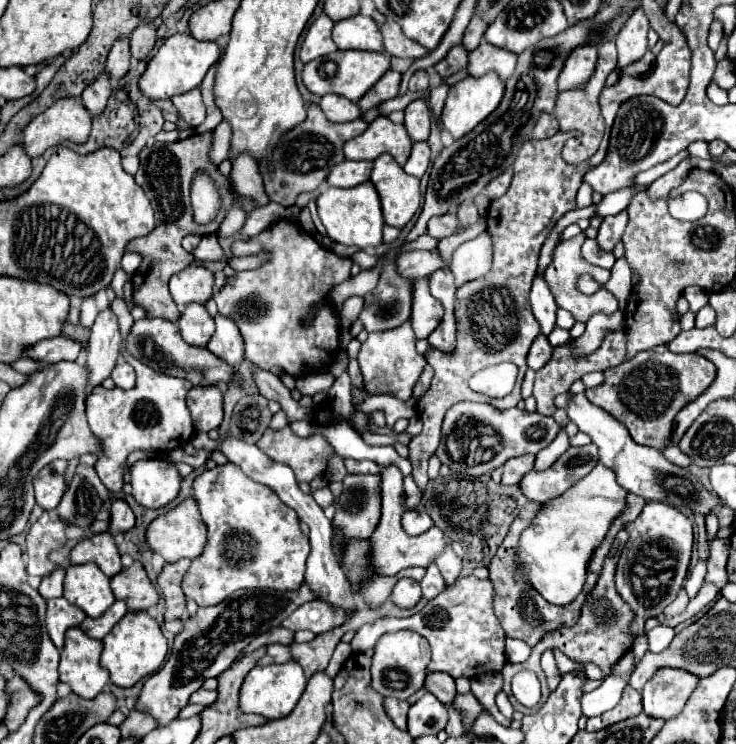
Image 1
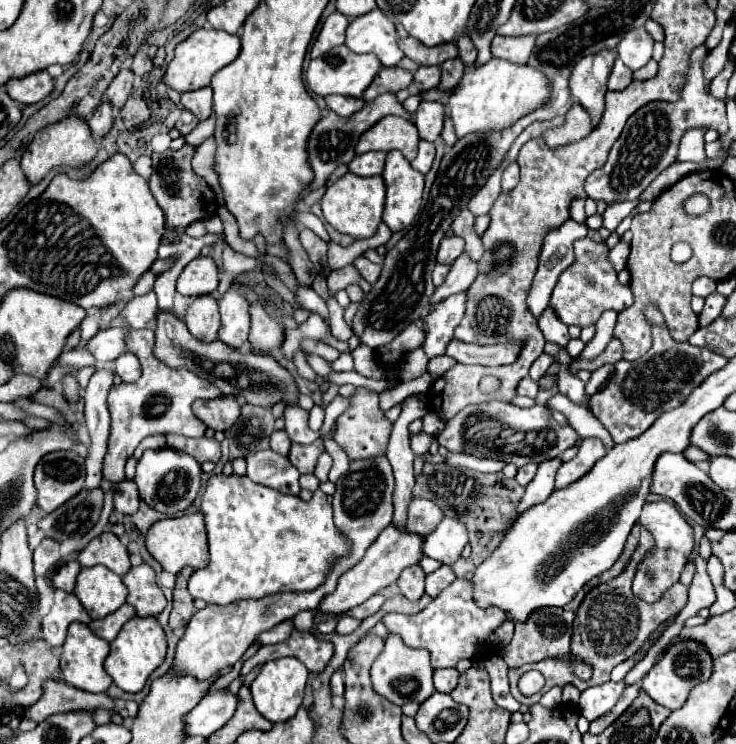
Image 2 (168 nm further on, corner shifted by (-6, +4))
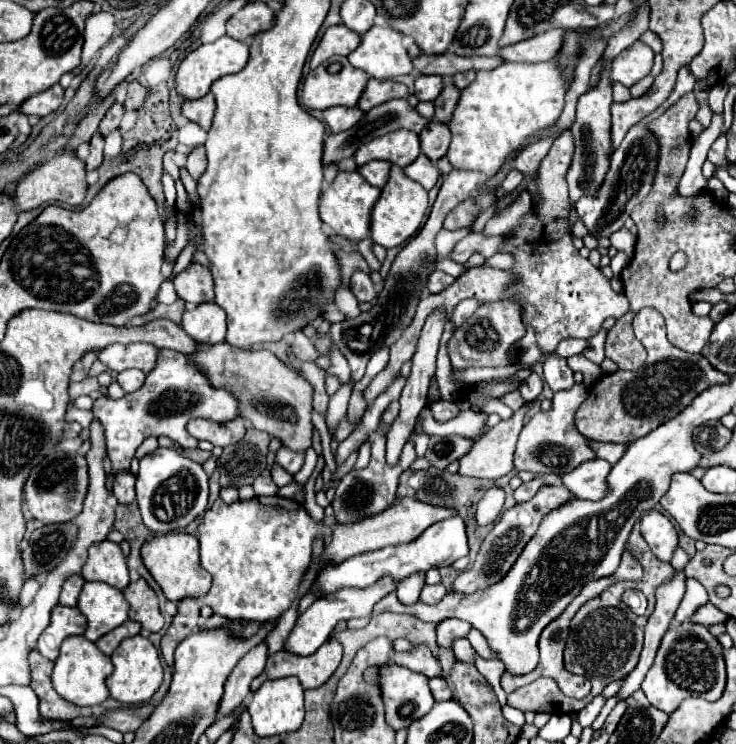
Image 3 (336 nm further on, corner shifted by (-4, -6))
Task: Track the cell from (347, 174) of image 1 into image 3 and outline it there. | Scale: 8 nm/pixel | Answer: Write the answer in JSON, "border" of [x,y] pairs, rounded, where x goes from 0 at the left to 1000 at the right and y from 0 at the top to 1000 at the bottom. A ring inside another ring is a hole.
{"border":[[[504,216],[493,224],[488,224],[485,230],[493,235],[493,241],[510,251],[520,251],[529,241],[529,219],[526,216]]]}

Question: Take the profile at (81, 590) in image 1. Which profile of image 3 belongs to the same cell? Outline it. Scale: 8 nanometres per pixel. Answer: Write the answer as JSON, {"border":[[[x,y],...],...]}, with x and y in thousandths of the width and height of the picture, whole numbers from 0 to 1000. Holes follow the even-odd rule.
{"border":[[[140,781],[115,784],[105,816],[118,829],[115,856],[121,862],[132,862],[137,853],[170,837],[175,824],[175,810],[167,797]]]}

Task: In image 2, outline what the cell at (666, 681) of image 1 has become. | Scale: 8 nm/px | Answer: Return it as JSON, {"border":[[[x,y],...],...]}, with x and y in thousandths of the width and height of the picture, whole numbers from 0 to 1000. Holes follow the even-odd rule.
{"border":[[[920,862],[906,870],[901,883],[874,910],[871,923],[895,948],[906,953],[923,953],[933,942],[933,934],[942,926],[942,921],[961,915],[966,905],[969,905],[969,883],[966,878],[961,878],[961,872],[955,872],[955,867],[950,867],[947,862]]]}

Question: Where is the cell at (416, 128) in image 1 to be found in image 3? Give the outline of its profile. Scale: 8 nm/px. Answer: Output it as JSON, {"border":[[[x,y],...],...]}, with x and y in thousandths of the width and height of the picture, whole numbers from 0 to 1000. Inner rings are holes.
{"border":[[[586,163],[583,171],[577,171],[572,179],[569,179],[569,187],[572,187],[572,203],[594,216],[599,214],[607,200],[610,200],[610,190],[613,190],[613,176],[607,171],[607,165],[596,165],[596,163]]]}

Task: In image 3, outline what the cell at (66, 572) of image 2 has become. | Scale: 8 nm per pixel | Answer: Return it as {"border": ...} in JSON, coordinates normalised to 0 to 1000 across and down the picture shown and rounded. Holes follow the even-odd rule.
{"border":[[[96,773],[94,778],[88,778],[88,784],[86,784],[86,789],[83,789],[80,810],[83,810],[83,813],[91,813],[91,816],[102,816],[113,784],[115,784],[115,778],[113,778],[110,773]]]}

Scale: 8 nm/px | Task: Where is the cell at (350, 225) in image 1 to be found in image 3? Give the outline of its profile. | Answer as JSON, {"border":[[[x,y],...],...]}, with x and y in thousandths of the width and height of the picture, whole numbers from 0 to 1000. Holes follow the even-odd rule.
{"border":[[[485,230],[458,233],[455,243],[436,259],[436,276],[433,276],[436,297],[455,316],[477,321],[477,324],[490,324],[504,310],[504,284],[515,267],[515,259],[518,254],[496,246],[496,241]]]}

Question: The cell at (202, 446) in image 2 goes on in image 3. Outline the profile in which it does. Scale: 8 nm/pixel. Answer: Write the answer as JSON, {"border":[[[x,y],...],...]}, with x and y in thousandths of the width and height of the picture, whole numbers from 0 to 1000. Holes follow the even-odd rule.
{"border":[[[269,601],[246,603],[246,606],[249,612],[255,612],[255,616],[268,622],[276,622],[289,614],[288,608],[272,605]]]}

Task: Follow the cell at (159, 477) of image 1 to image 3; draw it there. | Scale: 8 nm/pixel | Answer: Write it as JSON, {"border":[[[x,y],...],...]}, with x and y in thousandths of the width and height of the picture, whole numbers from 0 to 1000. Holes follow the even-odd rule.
{"border":[[[216,601],[205,612],[197,612],[189,620],[189,636],[186,636],[186,679],[194,695],[194,703],[205,714],[240,714],[254,708],[268,692],[273,692],[281,684],[281,638],[276,628],[238,603],[221,603]]]}

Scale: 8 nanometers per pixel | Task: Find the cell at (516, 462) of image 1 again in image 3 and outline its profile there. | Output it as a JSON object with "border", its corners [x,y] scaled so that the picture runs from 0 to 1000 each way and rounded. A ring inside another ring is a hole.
{"border":[[[727,641],[727,644],[716,647],[716,649],[708,649],[708,655],[700,657],[700,673],[702,673],[702,676],[708,676],[708,673],[719,673],[719,671],[730,663],[730,657],[732,657],[735,652],[738,652],[735,641]]]}

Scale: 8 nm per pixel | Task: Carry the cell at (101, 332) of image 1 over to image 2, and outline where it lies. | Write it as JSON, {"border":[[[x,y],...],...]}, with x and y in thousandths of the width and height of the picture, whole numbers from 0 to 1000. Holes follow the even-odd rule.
{"border":[[[132,496],[115,523],[115,566],[124,585],[124,598],[118,609],[118,644],[115,657],[132,657],[140,644],[140,614],[145,609],[148,590],[148,552],[145,528],[154,517],[154,501]]]}

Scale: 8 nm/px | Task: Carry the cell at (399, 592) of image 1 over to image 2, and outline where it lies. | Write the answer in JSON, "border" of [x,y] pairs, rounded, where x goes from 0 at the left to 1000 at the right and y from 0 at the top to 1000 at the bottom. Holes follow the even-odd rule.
{"border":[[[558,759],[558,762],[548,765],[539,786],[542,786],[548,802],[553,802],[556,808],[569,808],[572,800],[577,797],[577,767],[569,759]]]}

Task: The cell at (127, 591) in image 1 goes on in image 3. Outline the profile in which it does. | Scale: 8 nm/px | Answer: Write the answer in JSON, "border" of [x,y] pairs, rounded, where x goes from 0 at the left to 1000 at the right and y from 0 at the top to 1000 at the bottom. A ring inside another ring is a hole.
{"border":[[[192,776],[189,781],[175,784],[175,786],[167,792],[167,800],[170,800],[170,805],[173,805],[175,813],[178,813],[175,832],[189,835],[197,848],[213,851],[213,848],[224,840],[224,832],[221,832],[221,827],[219,827],[219,821],[216,821],[213,800],[211,800],[211,794],[200,786],[200,781],[197,781],[194,776]]]}

